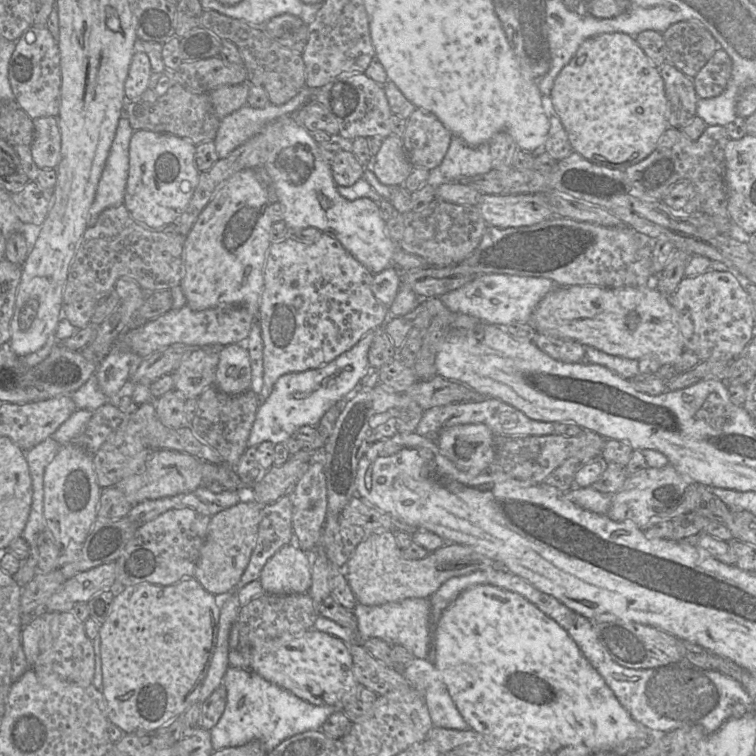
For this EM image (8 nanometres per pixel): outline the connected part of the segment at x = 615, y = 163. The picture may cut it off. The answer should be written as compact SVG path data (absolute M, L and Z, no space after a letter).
M621 32L585 40L555 79L551 100L573 150L597 165L612 169L624 171L645 159L668 128L667 98L659 69L650 62L635 37Z

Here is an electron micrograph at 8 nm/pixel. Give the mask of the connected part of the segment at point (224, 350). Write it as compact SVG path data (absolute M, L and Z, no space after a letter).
M229 344L220 347L218 352L219 362L213 386L229 395L247 391L251 385L251 365L246 347Z

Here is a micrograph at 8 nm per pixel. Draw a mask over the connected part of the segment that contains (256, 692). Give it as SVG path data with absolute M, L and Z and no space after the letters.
M229 666L222 684L227 691L227 700L221 718L210 730L213 751L258 740L269 753L294 735L321 730L323 723L336 710L334 706L313 705L249 669Z

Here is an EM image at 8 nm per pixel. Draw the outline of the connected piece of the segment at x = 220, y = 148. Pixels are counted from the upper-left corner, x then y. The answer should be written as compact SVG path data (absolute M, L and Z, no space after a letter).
M305 85L295 97L282 105L273 105L268 103L262 109L254 109L246 104L226 116L223 120L221 120L219 129L214 139L214 145L218 158L226 158L234 149L245 143L255 134L259 133L265 125L275 121L283 115L290 115L296 112L300 107L312 101L315 89L318 88L310 88Z

